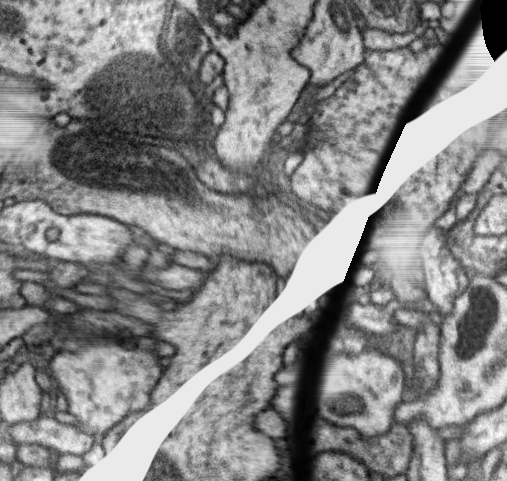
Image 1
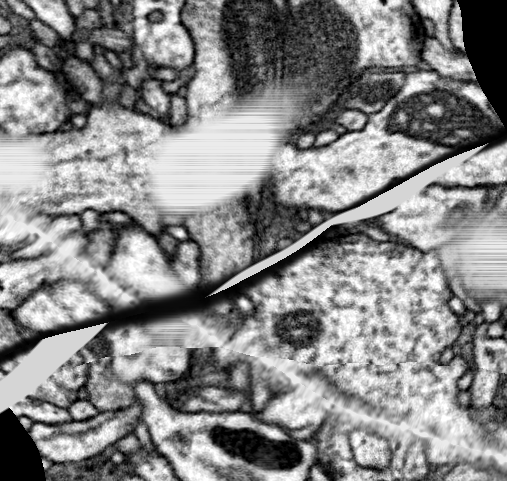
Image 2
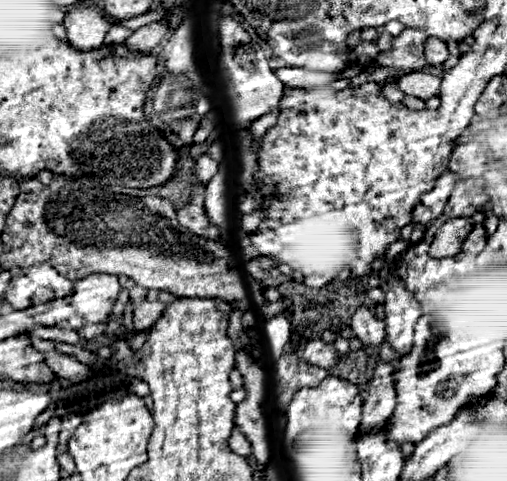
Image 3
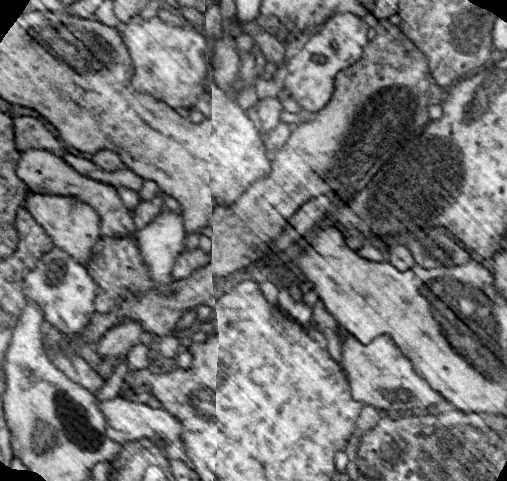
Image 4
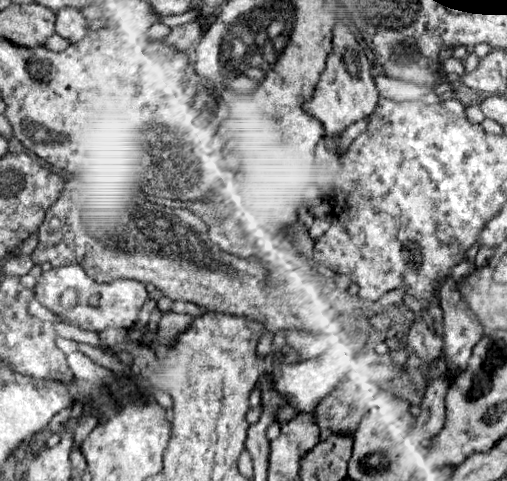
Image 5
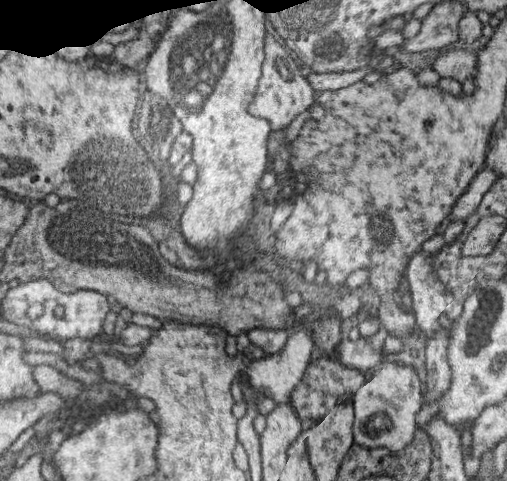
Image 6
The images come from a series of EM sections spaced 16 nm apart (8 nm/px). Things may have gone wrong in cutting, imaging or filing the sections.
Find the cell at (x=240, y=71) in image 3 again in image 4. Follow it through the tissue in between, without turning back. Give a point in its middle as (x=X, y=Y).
(x=378, y=376)

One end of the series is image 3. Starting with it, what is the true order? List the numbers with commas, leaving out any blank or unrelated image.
3, 5, 6, 1, 2, 4

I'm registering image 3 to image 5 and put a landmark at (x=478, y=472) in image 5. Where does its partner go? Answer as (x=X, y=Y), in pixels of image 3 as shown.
(x=441, y=447)

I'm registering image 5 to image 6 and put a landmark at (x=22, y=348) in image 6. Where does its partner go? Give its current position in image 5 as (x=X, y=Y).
(x=56, y=335)

